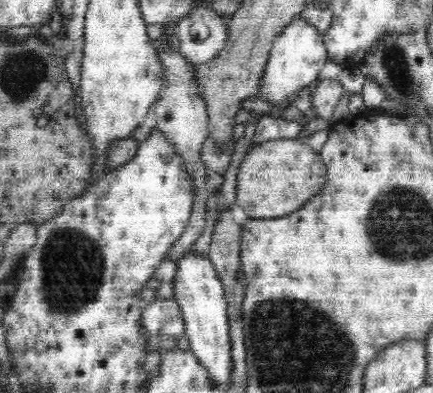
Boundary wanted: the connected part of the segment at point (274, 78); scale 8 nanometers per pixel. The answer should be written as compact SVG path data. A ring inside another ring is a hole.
M296 17L273 41L270 57L267 58L267 64L265 64L265 72L261 76L259 97L263 96L267 102L273 102L273 104L283 104L283 102L293 100L298 95L300 88L309 86L309 84L315 84L320 80L318 76L327 60L328 49L324 43L324 34L315 29L311 23L307 23L303 19Z

